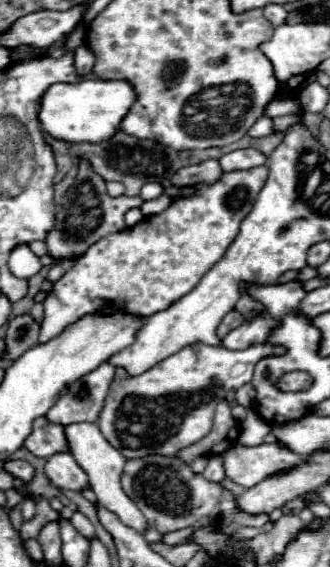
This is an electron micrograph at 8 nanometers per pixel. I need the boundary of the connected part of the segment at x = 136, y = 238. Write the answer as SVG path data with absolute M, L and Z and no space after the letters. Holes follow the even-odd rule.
M267 167L225 173L213 185L195 185L197 191L193 197L173 199L173 203L163 213L149 215L135 227L129 227L121 233L113 233L111 237L103 237L95 245L91 245L87 253L73 265L73 269L69 269L69 273L65 273L53 285L53 291L43 301L45 315L41 321L39 343L51 341L67 325L71 325L71 321L77 321L87 313L93 313L105 303L123 305L131 313L149 317L159 309L167 309L171 301L177 301L179 297L187 295L199 283L203 273L207 273L223 257L223 253L235 239L235 233L239 233L241 219L251 211L251 205L255 203L259 189L265 185L265 179L267 179ZM177 243L185 243L179 253L177 253Z

